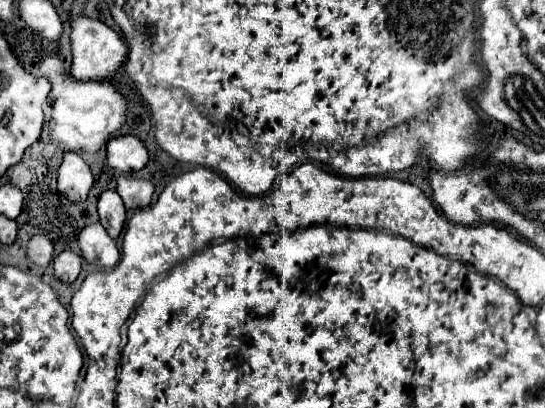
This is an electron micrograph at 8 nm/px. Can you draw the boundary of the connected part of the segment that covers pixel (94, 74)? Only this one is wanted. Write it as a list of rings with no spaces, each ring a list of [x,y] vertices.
[[[71,16],[71,52],[73,52],[73,66],[71,76],[77,80],[101,80],[111,76],[119,66],[127,60],[127,46],[121,36],[105,26],[99,20],[87,16]]]

